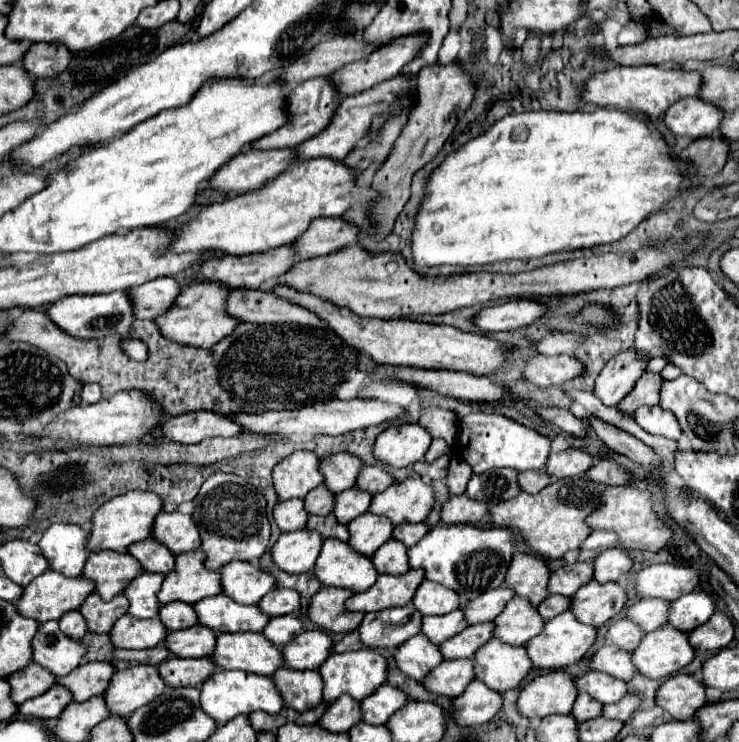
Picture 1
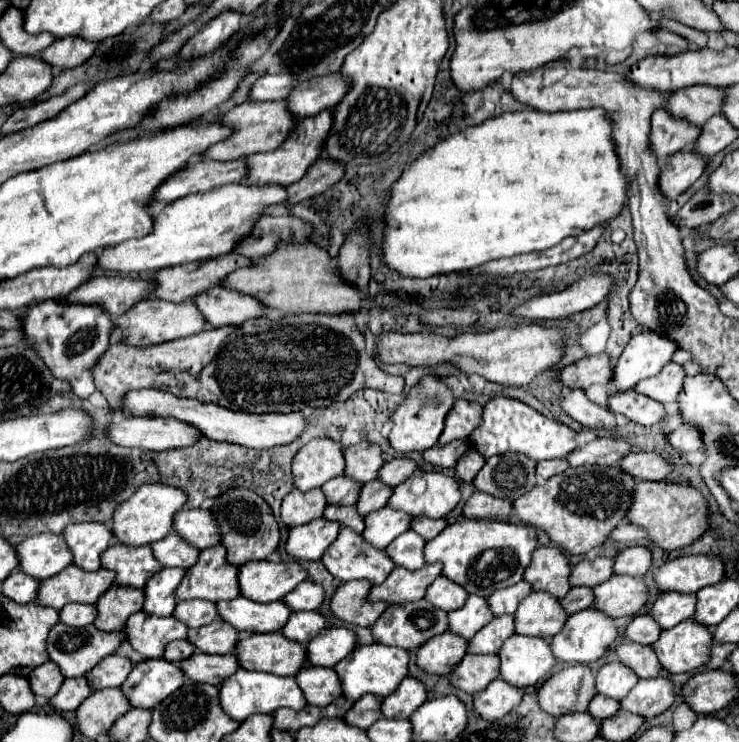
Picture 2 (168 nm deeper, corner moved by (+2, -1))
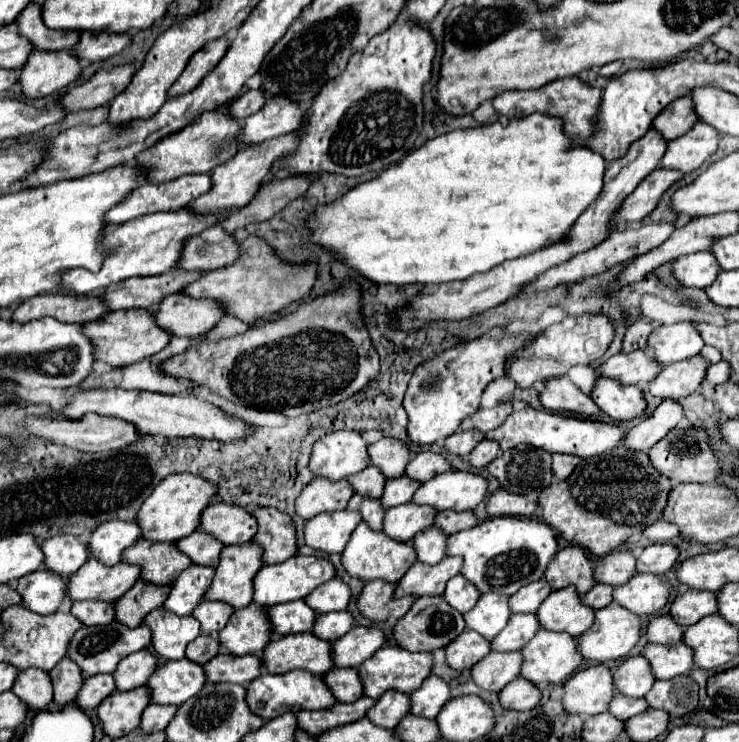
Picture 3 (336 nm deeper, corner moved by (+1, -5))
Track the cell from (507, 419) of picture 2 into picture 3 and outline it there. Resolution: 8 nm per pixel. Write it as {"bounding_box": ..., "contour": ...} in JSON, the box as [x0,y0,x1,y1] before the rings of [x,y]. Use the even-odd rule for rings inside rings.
{"bounding_box":[485,407,623,457],"contour":[[[525,407],[519,411],[513,411],[503,425],[497,429],[485,433],[485,439],[497,441],[501,451],[513,449],[519,443],[527,443],[539,449],[545,449],[549,453],[565,453],[565,455],[577,455],[577,457],[593,457],[601,455],[603,451],[615,447],[621,443],[623,433],[617,427],[611,427],[607,423],[589,421],[589,419],[577,419],[577,417],[561,417],[549,411],[537,411],[533,407]]]}

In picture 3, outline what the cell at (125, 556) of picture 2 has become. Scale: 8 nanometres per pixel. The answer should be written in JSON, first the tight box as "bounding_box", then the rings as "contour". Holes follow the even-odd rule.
{"bounding_box":[123,539,189,585],"contour":[[[139,539],[133,547],[123,551],[123,561],[141,567],[141,579],[153,585],[171,583],[185,567],[189,567],[189,557],[181,555],[173,543],[149,543]]]}

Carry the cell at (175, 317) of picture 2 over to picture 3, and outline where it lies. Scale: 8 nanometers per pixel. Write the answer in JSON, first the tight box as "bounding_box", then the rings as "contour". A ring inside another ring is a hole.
{"bounding_box":[83,309,171,367],"contour":[[[153,309],[113,311],[109,315],[105,315],[105,319],[97,319],[97,323],[87,323],[83,327],[85,327],[85,333],[89,335],[89,339],[93,339],[93,345],[97,347],[97,359],[105,361],[113,367],[131,365],[145,357],[151,357],[151,355],[163,351],[171,341],[171,333],[157,325]]]}

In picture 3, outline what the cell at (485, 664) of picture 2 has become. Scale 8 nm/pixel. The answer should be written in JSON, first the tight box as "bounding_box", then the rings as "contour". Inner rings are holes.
{"bounding_box":[471,653,521,691],"contour":[[[489,653],[481,659],[473,669],[471,677],[477,687],[485,691],[501,691],[509,681],[517,677],[517,669],[521,669],[521,653]]]}

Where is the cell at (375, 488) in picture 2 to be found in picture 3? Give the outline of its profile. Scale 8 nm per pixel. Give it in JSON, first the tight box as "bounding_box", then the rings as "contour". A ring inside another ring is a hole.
{"bounding_box":[379,477,421,507],"contour":[[[397,477],[397,479],[389,479],[383,487],[383,495],[379,497],[379,503],[383,507],[397,507],[397,505],[403,505],[407,501],[411,501],[413,497],[413,491],[417,491],[421,483],[413,483],[413,479],[409,477]]]}

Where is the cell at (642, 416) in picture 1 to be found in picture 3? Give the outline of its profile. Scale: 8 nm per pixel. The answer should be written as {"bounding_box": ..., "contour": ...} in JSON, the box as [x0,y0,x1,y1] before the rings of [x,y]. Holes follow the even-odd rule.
{"bounding_box":[591,377,647,421],"contour":[[[599,377],[595,381],[595,389],[591,397],[597,403],[597,407],[615,421],[639,419],[647,409],[647,401],[639,387],[621,385],[615,379]]]}

